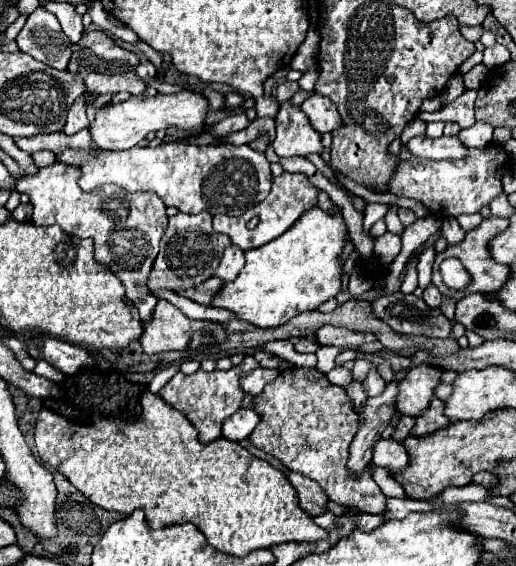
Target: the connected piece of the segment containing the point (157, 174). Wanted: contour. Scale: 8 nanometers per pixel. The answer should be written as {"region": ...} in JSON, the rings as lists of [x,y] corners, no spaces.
{"region":[[[161,143],[159,147],[131,147],[127,151],[91,151],[91,149],[65,149],[55,153],[57,163],[77,167],[81,171],[79,187],[83,191],[93,191],[103,183],[117,183],[127,191],[155,191],[167,207],[177,207],[183,213],[209,211],[211,215],[243,215],[247,209],[261,203],[271,189],[271,171],[265,153],[251,149],[249,145],[193,145],[193,143]]]}

